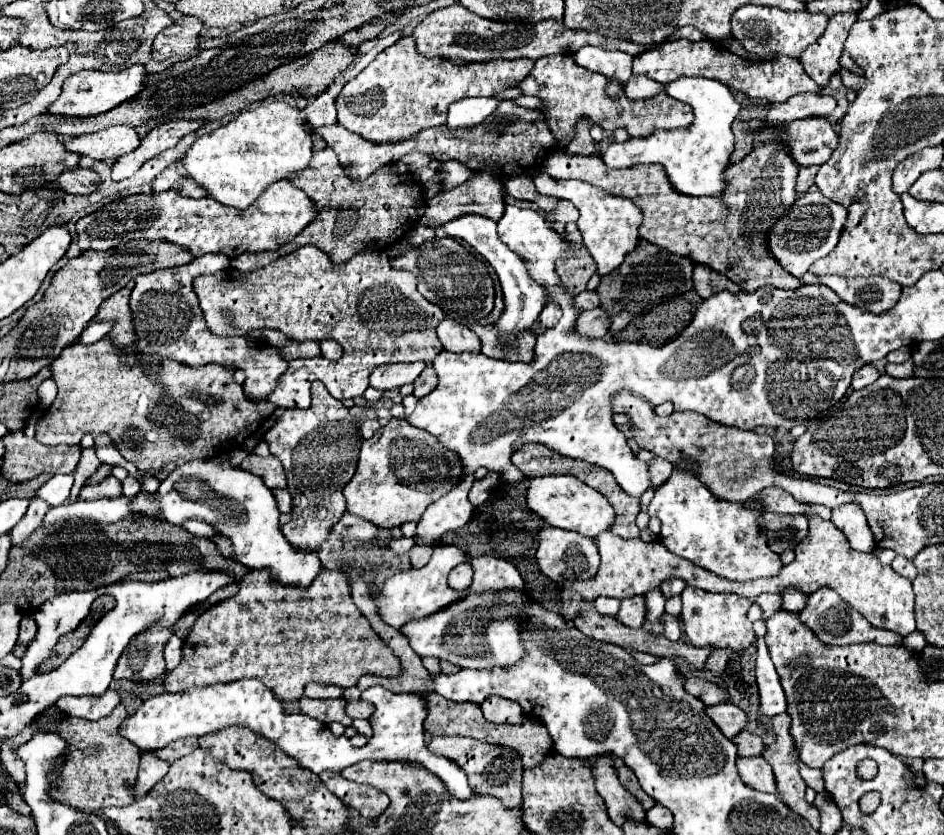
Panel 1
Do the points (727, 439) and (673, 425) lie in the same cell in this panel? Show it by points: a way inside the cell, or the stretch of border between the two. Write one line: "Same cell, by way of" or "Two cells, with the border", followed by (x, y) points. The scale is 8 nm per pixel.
Same cell, by way of (682, 441)

